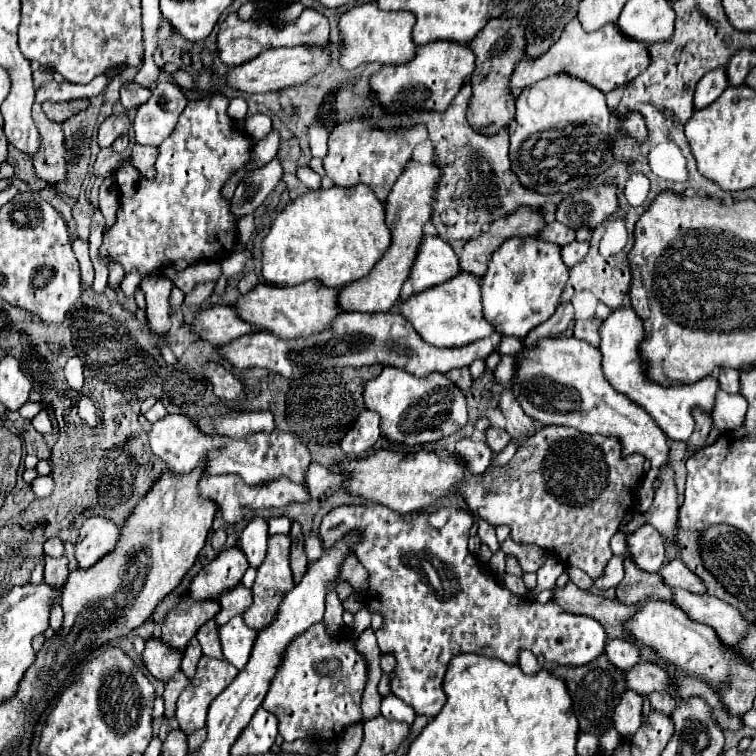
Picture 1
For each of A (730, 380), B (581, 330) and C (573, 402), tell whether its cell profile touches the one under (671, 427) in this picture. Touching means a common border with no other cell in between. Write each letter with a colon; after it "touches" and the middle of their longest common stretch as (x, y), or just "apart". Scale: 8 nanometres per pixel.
A: touches (716, 382)
B: touches (599, 333)
C: touches (629, 397)

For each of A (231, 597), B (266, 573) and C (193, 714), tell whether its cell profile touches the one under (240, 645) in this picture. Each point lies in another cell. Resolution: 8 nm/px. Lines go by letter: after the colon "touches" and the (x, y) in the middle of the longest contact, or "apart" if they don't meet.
A: touches (230, 619)
B: touches (247, 625)
C: touches (231, 664)

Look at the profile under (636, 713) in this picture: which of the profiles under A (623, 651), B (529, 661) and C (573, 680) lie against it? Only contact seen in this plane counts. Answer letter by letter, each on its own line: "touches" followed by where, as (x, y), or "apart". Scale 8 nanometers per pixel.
A: apart
B: apart
C: touches (614, 708)

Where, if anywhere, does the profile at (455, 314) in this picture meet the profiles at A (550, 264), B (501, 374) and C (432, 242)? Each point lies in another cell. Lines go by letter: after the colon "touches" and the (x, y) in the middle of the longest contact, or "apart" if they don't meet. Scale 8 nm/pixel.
A: touches (481, 307)
B: apart
C: touches (429, 287)

